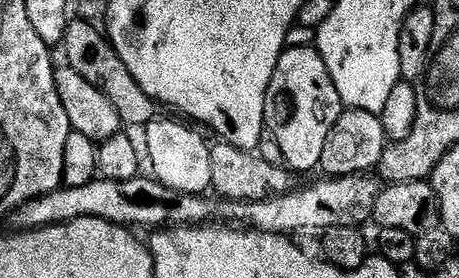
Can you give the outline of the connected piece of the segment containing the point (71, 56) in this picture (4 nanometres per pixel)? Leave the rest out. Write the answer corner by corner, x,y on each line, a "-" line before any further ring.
73,17
64,33
63,50
65,56
68,57
66,65
78,72
83,80
92,84
94,88
98,88
98,91
110,100
114,111
117,112
125,127
140,126
139,128
144,128
149,122
156,121
158,103
150,96
146,96
146,92
142,92
138,80
134,80
134,76
130,76
130,68
126,68
126,64
122,64
118,52
113,48
107,33
101,27
99,30
94,23
83,22
82,19

